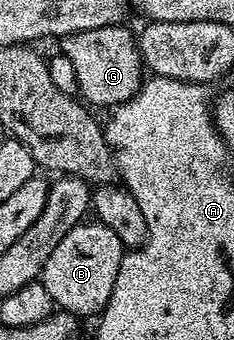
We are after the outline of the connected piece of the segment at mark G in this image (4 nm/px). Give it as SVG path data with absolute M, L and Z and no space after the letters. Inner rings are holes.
M126 25L93 28L93 32L77 32L62 39L61 52L69 56L73 68L77 68L77 84L84 103L92 107L114 108L140 93L145 81L145 67L139 59L136 35L127 29Z

